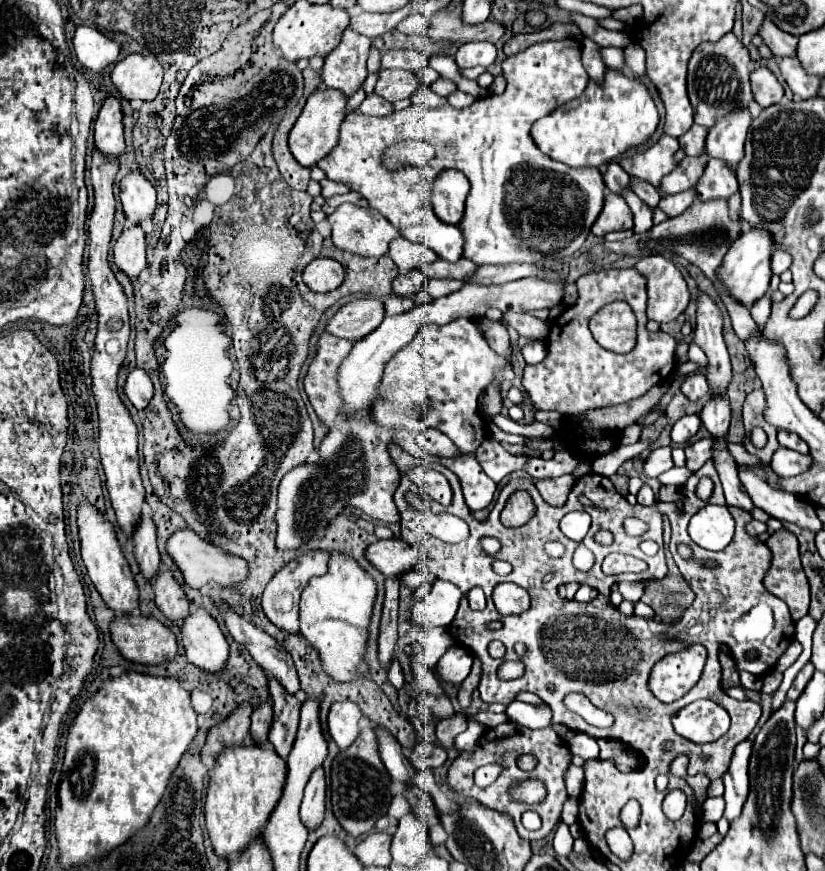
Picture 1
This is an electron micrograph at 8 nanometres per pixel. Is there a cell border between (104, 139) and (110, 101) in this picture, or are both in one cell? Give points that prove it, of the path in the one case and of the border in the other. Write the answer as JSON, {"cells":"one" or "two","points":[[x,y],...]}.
{"cells":"one","points":[[111,141]]}

